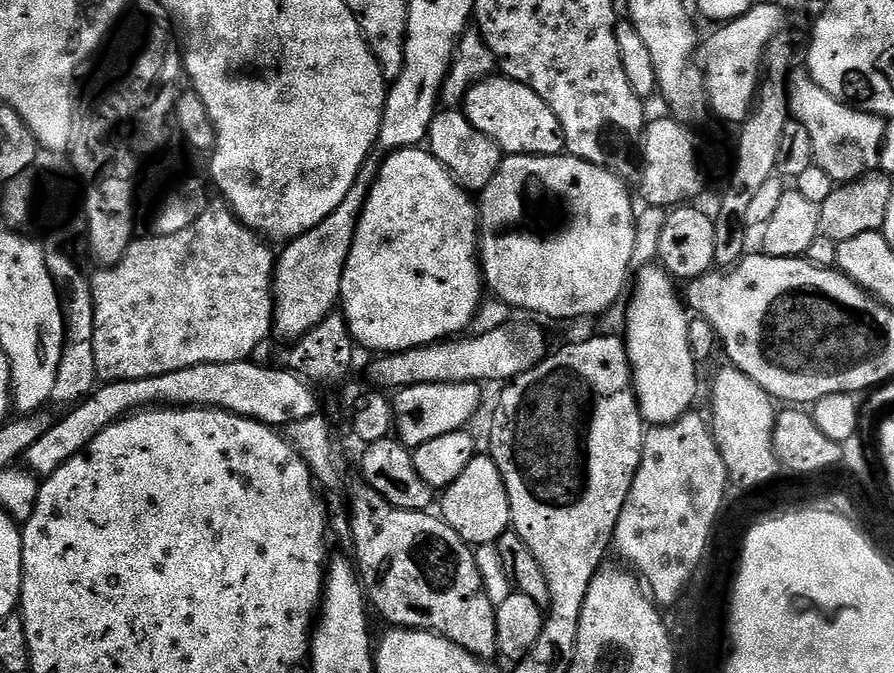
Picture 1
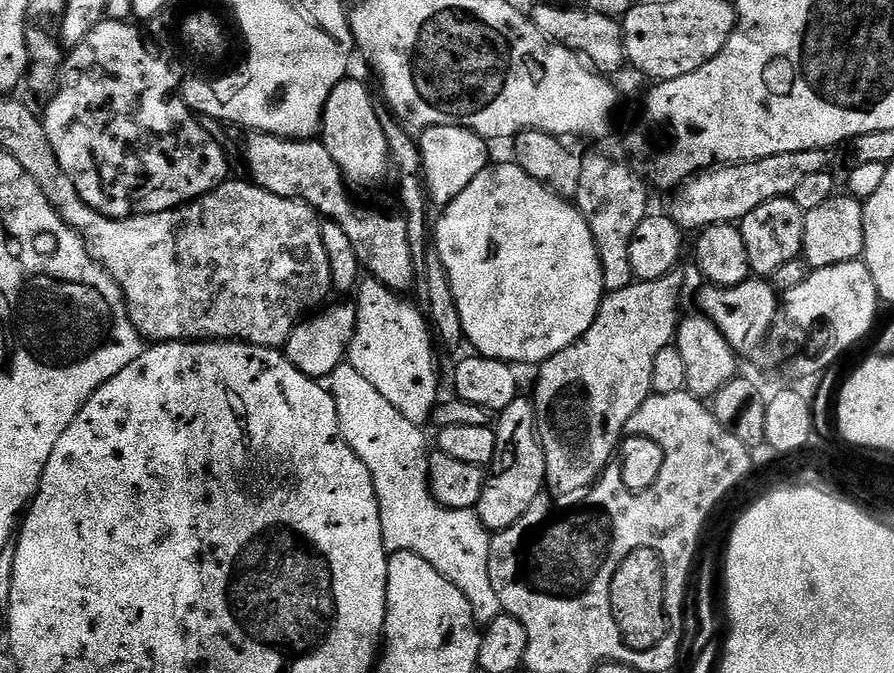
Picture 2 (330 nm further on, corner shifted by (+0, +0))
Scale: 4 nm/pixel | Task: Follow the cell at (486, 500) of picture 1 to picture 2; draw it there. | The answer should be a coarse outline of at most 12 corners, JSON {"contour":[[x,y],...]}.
{"contour":[[535,403],[499,413],[496,456],[474,509],[492,534],[546,488]]}

